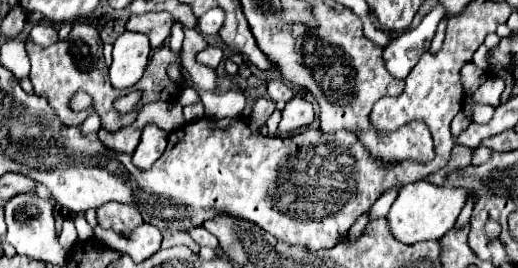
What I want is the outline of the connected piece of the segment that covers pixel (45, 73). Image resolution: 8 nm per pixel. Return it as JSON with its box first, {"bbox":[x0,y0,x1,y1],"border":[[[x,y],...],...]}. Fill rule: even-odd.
{"bbox":[26,21,140,131],"border":[[[88,21],[74,23],[74,27],[72,27],[68,39],[66,39],[66,41],[58,41],[54,47],[42,49],[42,47],[34,47],[34,43],[26,41],[26,51],[28,51],[30,63],[32,63],[32,69],[30,69],[30,77],[32,77],[32,79],[30,79],[30,81],[32,81],[32,85],[34,85],[34,91],[36,91],[40,97],[46,97],[46,99],[48,99],[50,107],[54,109],[54,113],[60,117],[60,121],[62,121],[66,127],[78,127],[88,115],[98,113],[98,115],[100,115],[100,121],[102,121],[102,127],[104,127],[106,131],[118,131],[118,129],[122,129],[122,127],[132,125],[134,119],[138,117],[140,107],[138,107],[136,111],[132,111],[130,115],[118,115],[118,113],[114,111],[112,101],[114,101],[116,97],[128,93],[128,91],[118,91],[118,89],[112,87],[110,77],[108,77],[108,67],[106,67],[104,57],[102,57],[102,41],[100,41],[100,35],[98,35],[96,27],[92,27]],[[78,91],[84,91],[84,93],[88,93],[88,95],[94,99],[94,107],[92,107],[92,109],[88,109],[88,111],[72,111],[72,109],[70,109],[70,101],[72,101],[72,97],[74,97]]]}

